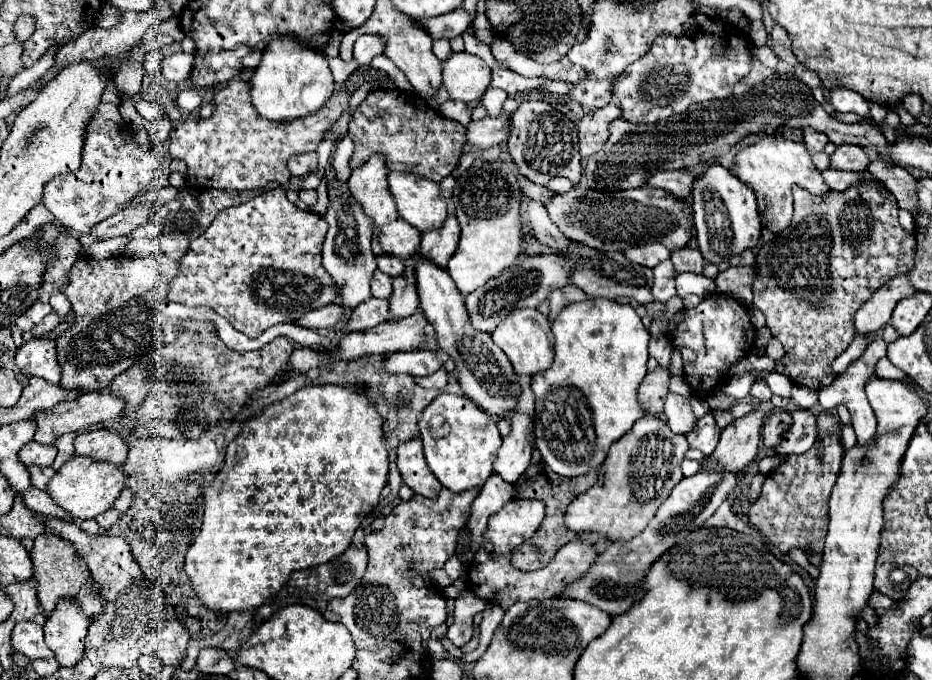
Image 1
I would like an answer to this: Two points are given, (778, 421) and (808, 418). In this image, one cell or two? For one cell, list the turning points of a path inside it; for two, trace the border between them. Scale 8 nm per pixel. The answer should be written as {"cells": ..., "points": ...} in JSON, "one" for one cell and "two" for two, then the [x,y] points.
{"cells":"two","points":[[774,449],[781,443],[781,440],[784,438],[784,435],[789,431],[789,428],[793,425],[791,410]]}

